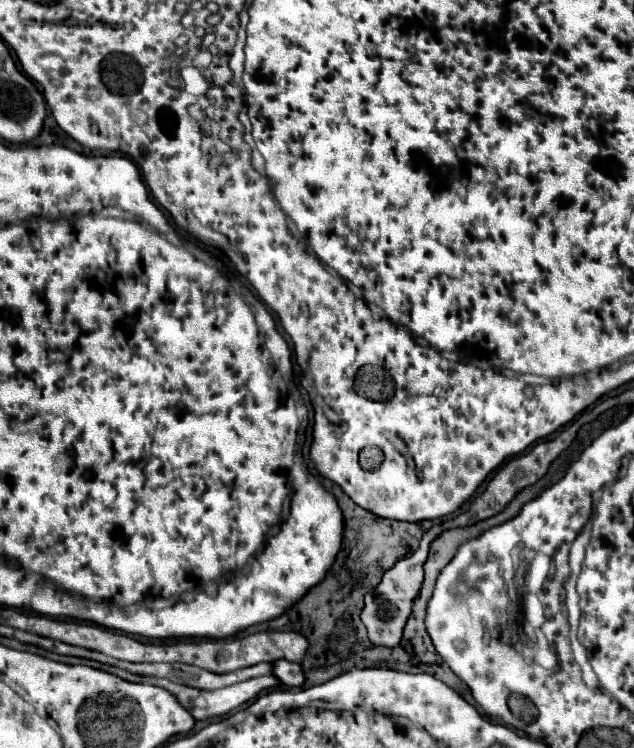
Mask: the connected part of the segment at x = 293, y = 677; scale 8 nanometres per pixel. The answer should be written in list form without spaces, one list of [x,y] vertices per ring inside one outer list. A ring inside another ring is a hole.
[[[278,660],[274,662],[274,672],[278,676],[278,680],[282,680],[284,686],[296,686],[300,688],[304,684],[304,672],[302,666],[296,662],[288,662],[288,660]]]

